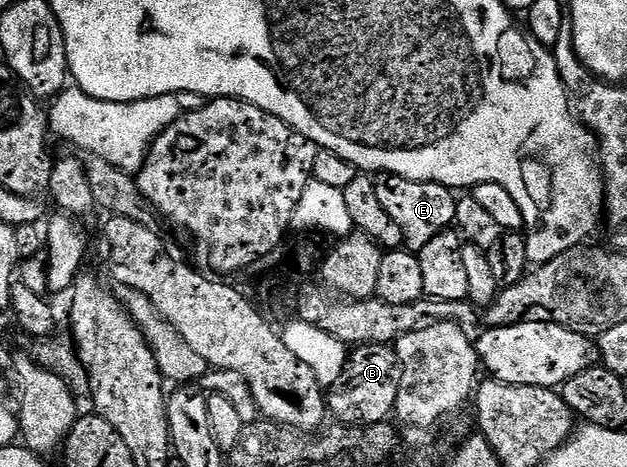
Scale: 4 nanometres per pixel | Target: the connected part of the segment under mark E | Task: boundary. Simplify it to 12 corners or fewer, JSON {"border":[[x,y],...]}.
{"border":[[383,171],[383,209],[419,253],[457,222],[458,196],[442,183]]}

